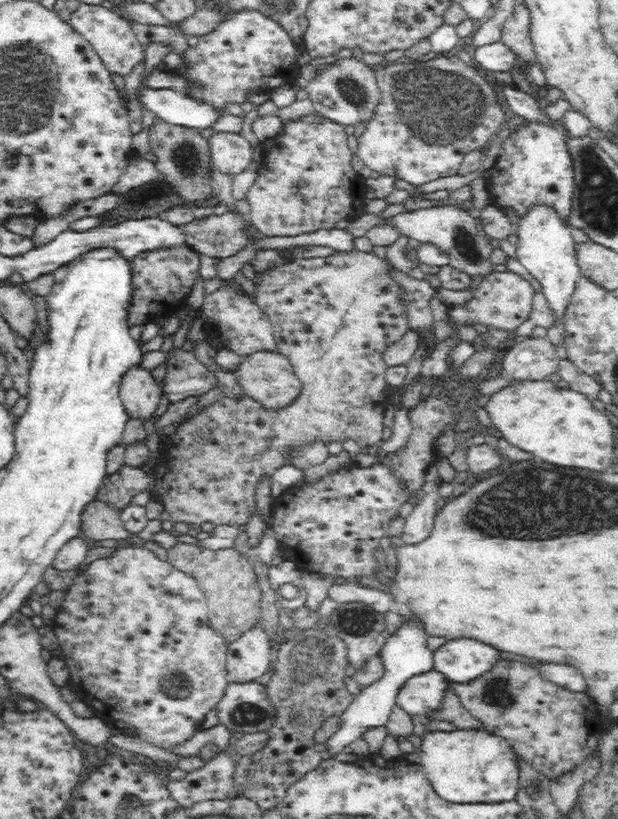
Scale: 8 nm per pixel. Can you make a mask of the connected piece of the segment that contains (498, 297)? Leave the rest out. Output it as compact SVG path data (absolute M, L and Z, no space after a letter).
M492 271L484 276L479 284L473 290L473 298L470 298L465 304L457 302L448 303L450 309L447 313L450 316L450 322L456 326L490 326L496 330L516 330L528 318L532 310L532 296L534 288L530 283L512 271L497 272Z

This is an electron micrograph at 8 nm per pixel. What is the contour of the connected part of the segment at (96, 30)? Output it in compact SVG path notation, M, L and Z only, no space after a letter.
M81 3L68 22L76 32L88 39L110 72L116 72L124 77L144 60L144 45L136 39L130 21L110 11L108 7L104 8L102 4Z

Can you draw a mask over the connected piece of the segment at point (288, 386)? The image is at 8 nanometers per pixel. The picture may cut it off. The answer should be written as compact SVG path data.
M260 351L246 355L241 358L240 364L233 373L242 392L270 411L279 411L292 406L300 398L303 389L302 381L295 375L288 357L279 352Z

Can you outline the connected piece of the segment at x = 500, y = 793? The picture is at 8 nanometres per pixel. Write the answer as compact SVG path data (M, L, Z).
M485 730L430 731L418 747L420 765L436 794L449 803L498 803L514 800L519 766L508 741Z

